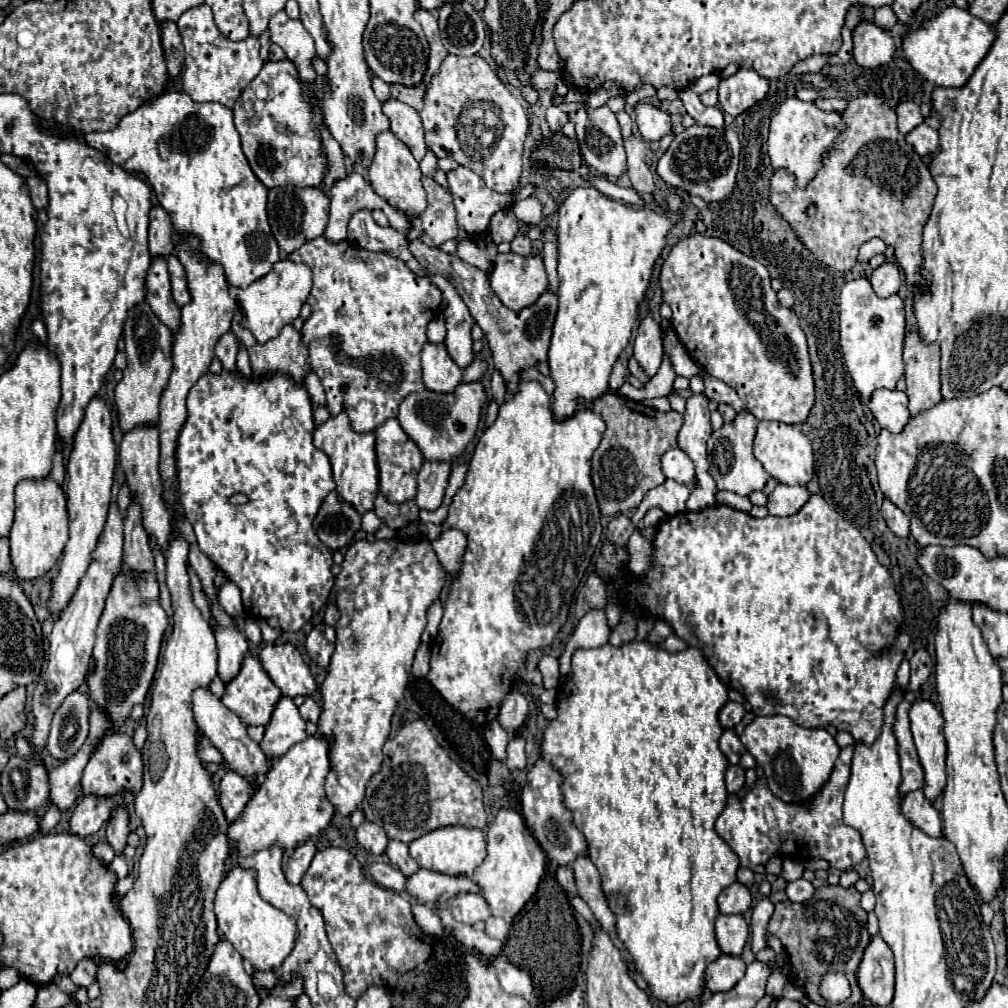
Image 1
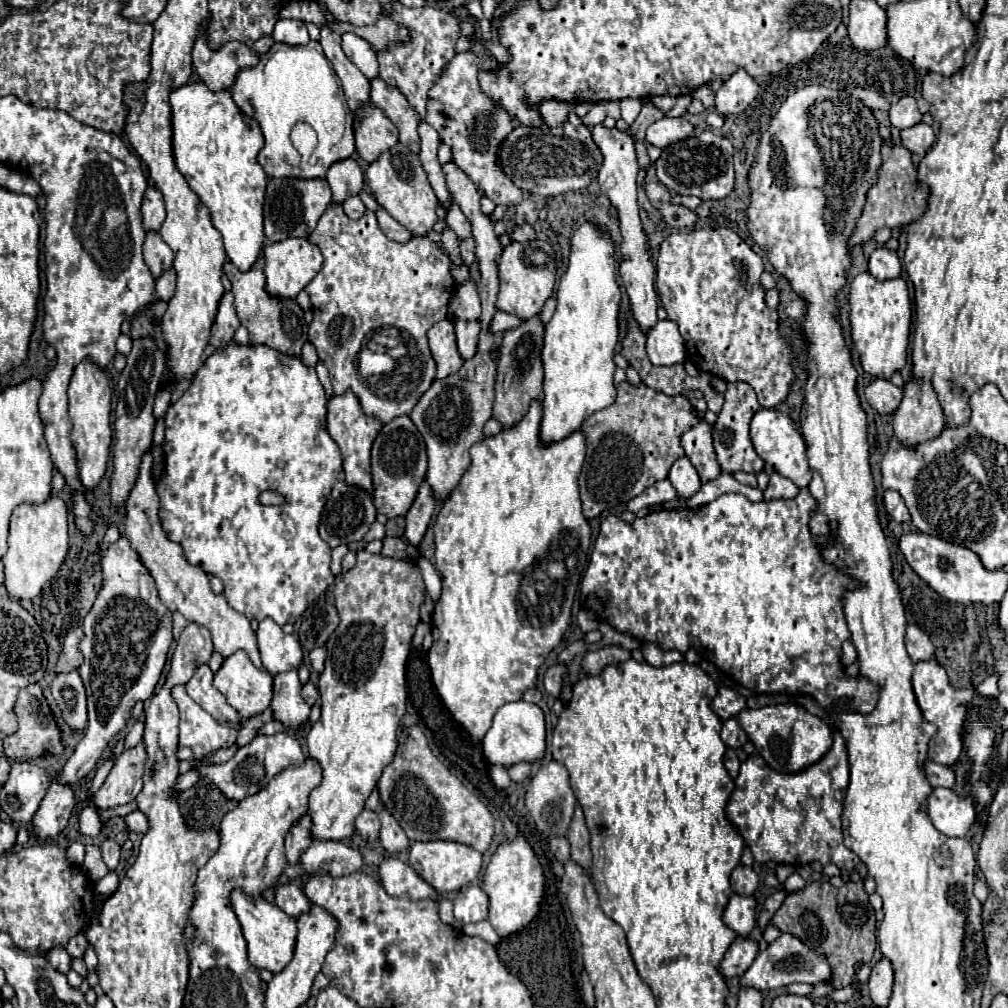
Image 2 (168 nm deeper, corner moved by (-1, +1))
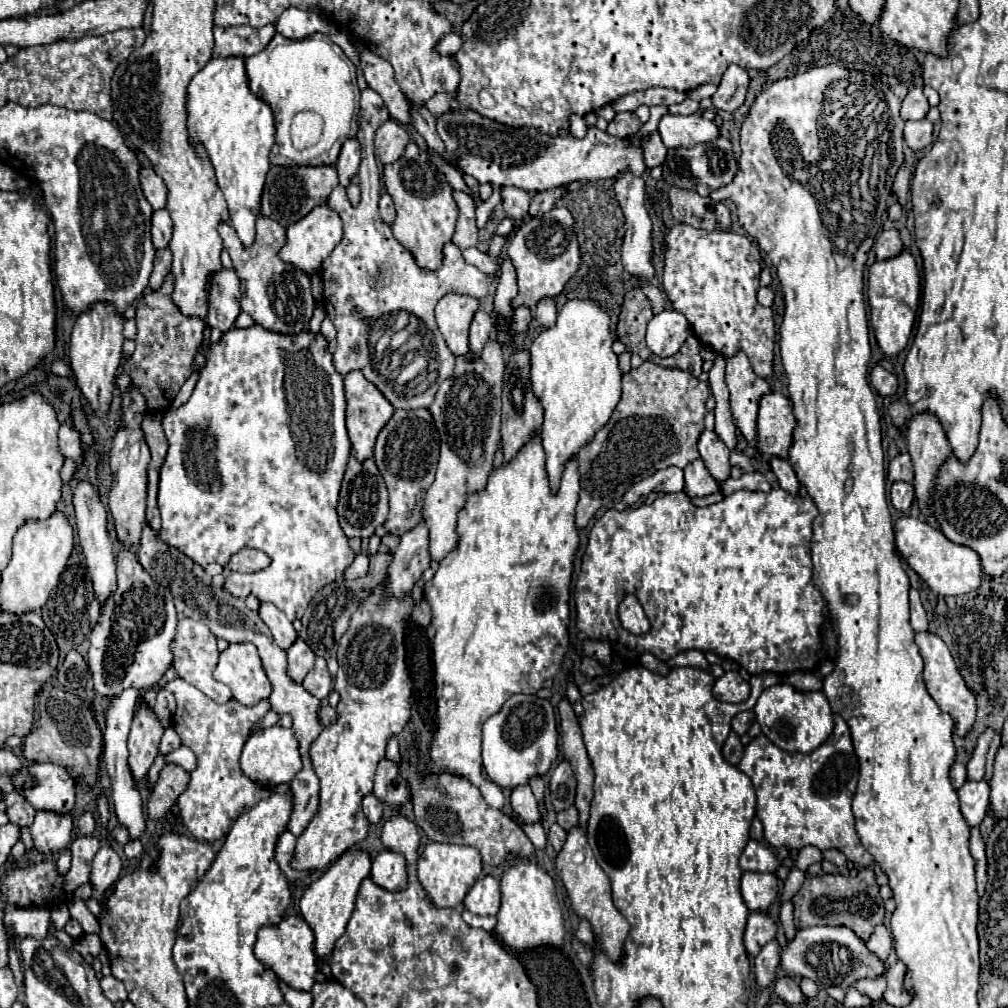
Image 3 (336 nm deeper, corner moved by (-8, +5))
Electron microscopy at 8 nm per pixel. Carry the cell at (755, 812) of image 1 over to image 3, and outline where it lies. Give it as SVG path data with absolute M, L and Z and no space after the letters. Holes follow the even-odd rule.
M835 714L833 734L811 754L783 752L765 736L759 736L745 748L745 756L741 758L737 768L751 778L757 794L757 818L763 824L765 842L771 848L837 848L853 864L873 864L873 856L859 842L855 820L851 814L851 800L857 788L859 774L849 726L841 716Z

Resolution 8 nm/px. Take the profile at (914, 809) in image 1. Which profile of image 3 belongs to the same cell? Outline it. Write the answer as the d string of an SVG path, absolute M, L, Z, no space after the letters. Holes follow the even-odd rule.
M967 780L959 790L959 806L961 806L961 814L967 822L969 828L979 826L989 810L989 784L985 780L981 782L973 782Z

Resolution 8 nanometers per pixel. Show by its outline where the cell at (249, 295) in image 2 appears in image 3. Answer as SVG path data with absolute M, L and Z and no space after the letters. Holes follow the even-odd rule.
M269 218L257 220L257 238L251 248L245 248L231 224L221 224L219 234L223 238L223 248L229 252L235 272L241 280L241 310L247 312L259 326L267 328L269 332L289 334L295 336L307 330L307 322L313 316L315 302L311 296L309 276L283 264L277 256L277 250L285 244L285 228ZM285 274L285 280L283 280Z

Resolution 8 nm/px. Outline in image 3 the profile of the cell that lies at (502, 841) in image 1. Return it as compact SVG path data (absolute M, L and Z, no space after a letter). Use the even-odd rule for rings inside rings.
M519 860L505 868L501 876L501 908L497 914L495 934L511 950L527 950L541 944L563 944L563 916L555 894L553 878L533 860Z

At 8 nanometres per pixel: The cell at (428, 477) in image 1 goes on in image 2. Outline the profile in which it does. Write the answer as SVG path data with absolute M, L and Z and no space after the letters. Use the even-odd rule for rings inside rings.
M424 482L418 490L418 496L412 504L412 508L406 514L406 532L404 532L404 540L412 546L420 546L426 528L430 524L432 512L436 508L436 500L432 496L432 490L428 486L428 482Z

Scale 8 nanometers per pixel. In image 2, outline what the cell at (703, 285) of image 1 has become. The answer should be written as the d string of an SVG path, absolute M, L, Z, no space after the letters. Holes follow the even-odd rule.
M714 228L714 230L692 230L692 232L676 232L670 234L658 248L658 258L656 258L656 290L660 296L660 302L668 314L670 320L674 320L680 326L680 334L686 342L686 352L690 356L690 360L696 364L698 370L708 372L708 374L716 374L720 378L724 378L726 382L748 382L756 394L758 394L758 402L762 408L776 408L782 400L786 400L790 384L794 380L794 370L792 370L792 348L786 344L786 340L780 336L778 332L778 312L776 308L768 308L764 302L764 288L760 286L760 274L764 272L764 262L762 258L730 228Z

